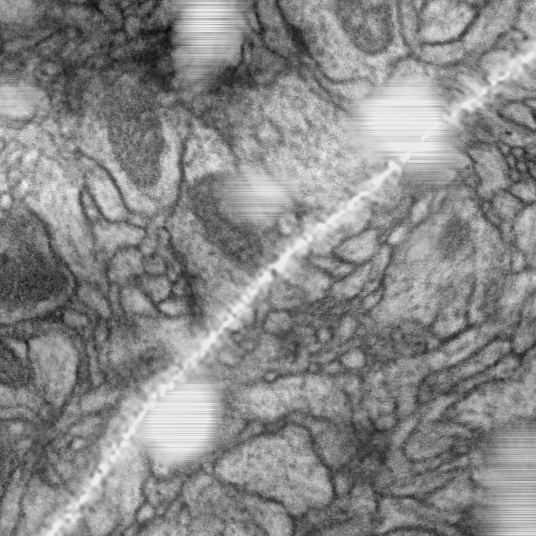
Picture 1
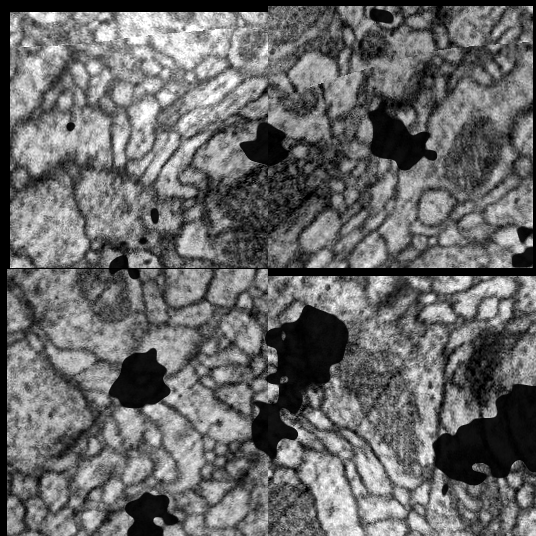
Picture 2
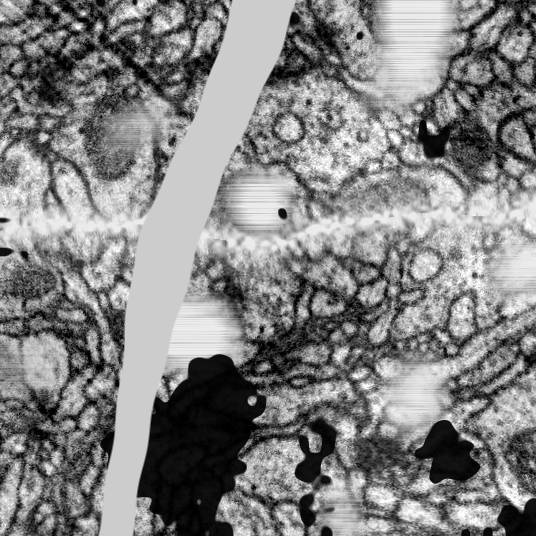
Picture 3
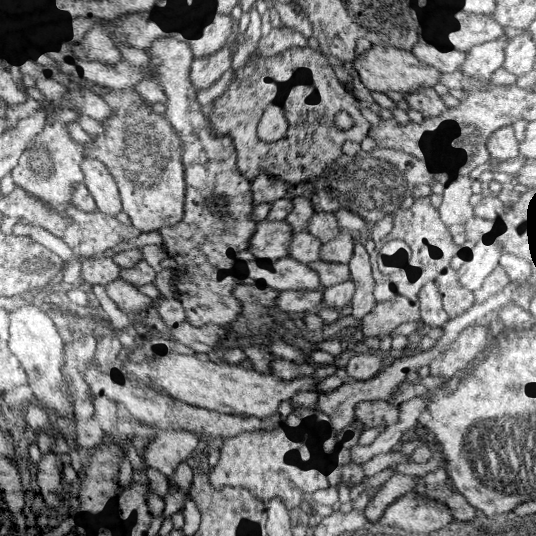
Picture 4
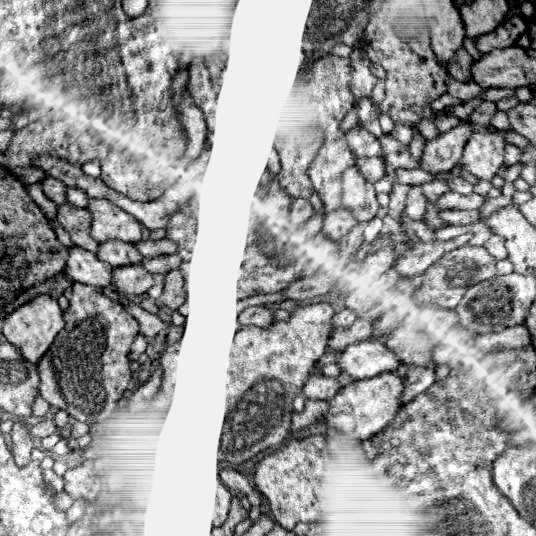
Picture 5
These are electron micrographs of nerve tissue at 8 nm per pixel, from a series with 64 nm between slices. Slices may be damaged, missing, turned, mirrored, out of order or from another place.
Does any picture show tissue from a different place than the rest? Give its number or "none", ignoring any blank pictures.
none

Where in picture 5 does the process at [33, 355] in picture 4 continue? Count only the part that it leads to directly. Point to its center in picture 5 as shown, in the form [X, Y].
[32, 330]

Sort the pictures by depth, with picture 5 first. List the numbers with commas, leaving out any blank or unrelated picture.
5, 2, 1, 3, 4

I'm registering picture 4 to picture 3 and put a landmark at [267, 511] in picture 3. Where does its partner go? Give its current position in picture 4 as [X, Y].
[257, 503]

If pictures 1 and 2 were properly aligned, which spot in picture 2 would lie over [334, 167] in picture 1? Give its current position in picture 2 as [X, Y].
[43, 428]

